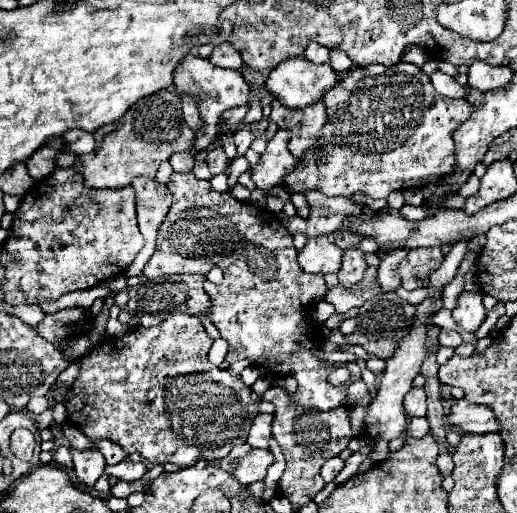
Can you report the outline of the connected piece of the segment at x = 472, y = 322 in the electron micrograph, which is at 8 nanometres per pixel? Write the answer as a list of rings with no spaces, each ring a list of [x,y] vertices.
[[[478,290],[462,292],[458,296],[458,304],[452,310],[456,324],[466,332],[476,332],[486,318],[486,310],[482,304],[482,294]]]

